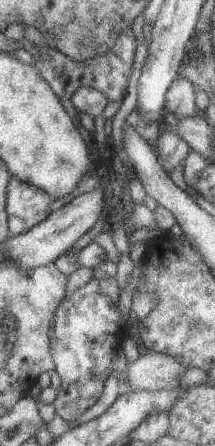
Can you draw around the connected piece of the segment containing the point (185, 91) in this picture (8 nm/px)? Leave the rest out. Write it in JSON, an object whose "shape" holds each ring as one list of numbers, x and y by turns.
{"shape":[[185,77,175,79,168,89,167,111,173,113,177,119,195,117,199,111,195,103,196,90,189,79]]}

